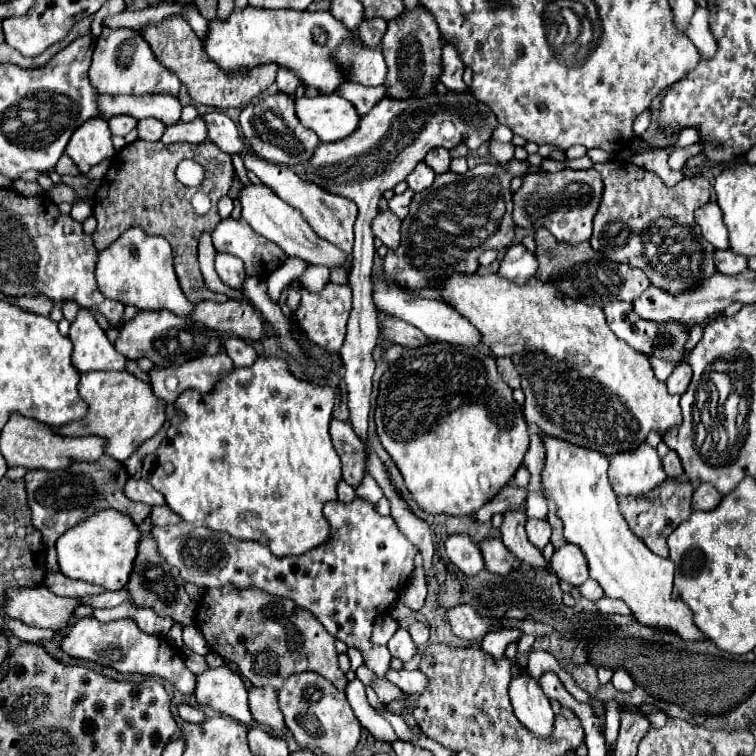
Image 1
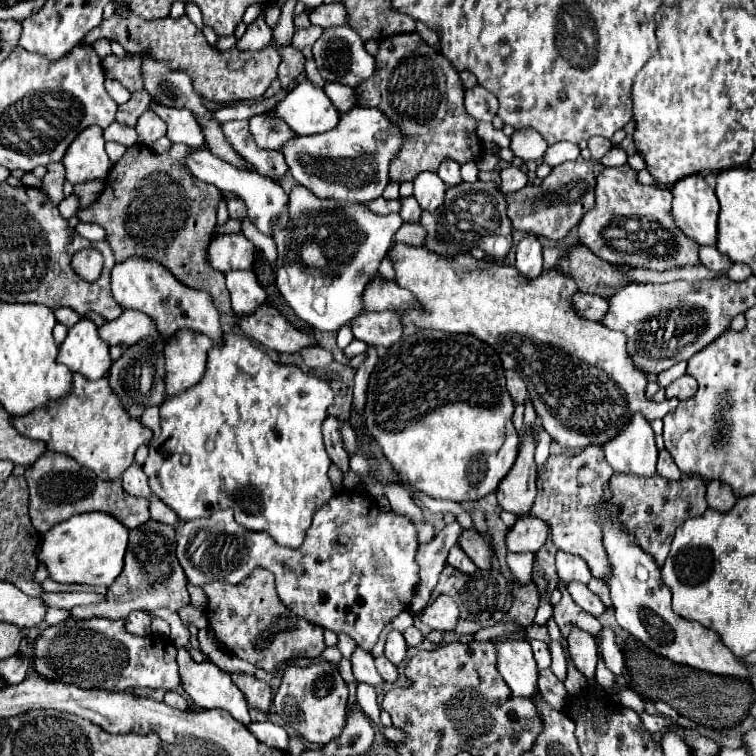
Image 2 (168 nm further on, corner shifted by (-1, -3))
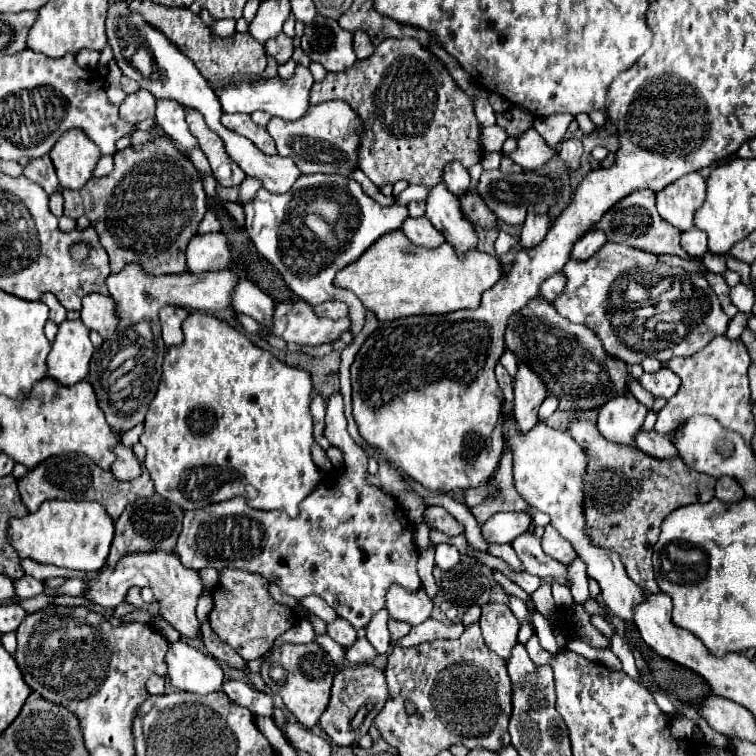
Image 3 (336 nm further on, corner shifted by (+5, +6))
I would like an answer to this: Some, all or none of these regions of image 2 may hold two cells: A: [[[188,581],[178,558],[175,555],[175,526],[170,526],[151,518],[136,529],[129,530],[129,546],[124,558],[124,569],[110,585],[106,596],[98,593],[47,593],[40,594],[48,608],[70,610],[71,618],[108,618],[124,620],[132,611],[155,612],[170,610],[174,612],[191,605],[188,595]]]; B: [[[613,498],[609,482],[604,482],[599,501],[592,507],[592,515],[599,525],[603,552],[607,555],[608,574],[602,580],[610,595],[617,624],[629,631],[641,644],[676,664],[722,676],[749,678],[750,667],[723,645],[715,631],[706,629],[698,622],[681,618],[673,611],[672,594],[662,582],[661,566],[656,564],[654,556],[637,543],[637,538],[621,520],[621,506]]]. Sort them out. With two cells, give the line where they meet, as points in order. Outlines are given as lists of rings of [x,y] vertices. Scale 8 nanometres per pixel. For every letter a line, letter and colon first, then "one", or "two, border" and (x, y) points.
A: two, border (105, 596), (97, 603), (74, 606), (70, 610)
B: one

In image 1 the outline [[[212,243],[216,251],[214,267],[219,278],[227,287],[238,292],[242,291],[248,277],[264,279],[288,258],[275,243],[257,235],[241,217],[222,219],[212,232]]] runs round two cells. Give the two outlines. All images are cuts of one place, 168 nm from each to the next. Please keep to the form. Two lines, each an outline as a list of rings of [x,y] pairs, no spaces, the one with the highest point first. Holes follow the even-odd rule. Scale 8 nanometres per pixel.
[[[241,217],[222,219],[212,232],[212,243],[216,253],[240,258],[248,277],[264,279],[288,258],[275,243],[257,235]]]
[[[216,253],[214,267],[223,284],[232,290],[242,291],[243,283],[246,282],[248,276],[240,258],[232,254]]]

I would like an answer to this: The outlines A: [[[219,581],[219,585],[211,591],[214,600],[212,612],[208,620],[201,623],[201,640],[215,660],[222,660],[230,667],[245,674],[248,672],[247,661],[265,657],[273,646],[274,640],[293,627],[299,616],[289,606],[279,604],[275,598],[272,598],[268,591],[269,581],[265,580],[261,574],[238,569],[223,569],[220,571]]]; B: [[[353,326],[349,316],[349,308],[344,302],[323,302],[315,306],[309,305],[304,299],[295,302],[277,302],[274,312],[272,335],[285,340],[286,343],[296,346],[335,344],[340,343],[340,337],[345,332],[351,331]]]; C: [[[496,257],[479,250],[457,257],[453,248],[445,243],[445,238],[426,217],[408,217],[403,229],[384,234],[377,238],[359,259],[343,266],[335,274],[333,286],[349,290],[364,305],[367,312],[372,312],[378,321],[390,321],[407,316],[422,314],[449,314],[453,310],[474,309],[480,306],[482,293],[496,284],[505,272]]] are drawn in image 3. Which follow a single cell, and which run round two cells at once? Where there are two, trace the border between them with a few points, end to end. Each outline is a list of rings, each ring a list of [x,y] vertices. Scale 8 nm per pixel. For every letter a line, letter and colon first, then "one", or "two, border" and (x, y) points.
A: two, border (209, 620), (211, 629), (246, 661)
B: two, border (311, 306), (311, 309), (318, 315), (332, 319), (348, 315)
C: two, border (400, 230), (417, 245), (437, 247), (444, 243)

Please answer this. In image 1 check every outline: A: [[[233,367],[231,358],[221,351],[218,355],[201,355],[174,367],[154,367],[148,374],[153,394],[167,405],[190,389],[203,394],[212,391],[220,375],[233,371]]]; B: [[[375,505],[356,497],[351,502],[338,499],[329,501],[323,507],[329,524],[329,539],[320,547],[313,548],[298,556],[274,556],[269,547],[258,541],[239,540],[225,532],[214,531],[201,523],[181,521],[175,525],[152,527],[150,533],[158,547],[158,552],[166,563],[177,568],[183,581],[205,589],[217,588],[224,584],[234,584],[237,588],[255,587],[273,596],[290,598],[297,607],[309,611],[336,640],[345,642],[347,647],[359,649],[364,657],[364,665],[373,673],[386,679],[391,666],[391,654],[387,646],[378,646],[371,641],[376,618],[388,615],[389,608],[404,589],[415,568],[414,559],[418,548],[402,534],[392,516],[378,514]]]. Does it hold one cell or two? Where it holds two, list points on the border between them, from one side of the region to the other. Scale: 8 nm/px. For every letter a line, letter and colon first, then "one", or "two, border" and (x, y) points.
A: one
B: one

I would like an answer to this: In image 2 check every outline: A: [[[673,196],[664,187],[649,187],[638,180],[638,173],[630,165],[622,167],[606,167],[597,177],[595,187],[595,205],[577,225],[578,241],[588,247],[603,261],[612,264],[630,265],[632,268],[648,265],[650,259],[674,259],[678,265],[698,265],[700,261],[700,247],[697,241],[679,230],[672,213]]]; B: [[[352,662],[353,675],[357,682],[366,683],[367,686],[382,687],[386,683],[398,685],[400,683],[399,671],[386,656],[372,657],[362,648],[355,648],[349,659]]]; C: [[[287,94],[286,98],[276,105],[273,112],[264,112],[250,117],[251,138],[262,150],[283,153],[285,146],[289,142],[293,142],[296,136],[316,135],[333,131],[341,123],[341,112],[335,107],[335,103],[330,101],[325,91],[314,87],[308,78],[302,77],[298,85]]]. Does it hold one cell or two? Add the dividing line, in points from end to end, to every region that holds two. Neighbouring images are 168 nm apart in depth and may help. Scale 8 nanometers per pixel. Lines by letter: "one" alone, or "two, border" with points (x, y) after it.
A: one
B: two, border (375, 658), (375, 669), (386, 682)
C: two, border (272, 112), (285, 123), (297, 135)

